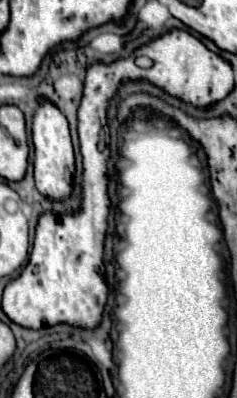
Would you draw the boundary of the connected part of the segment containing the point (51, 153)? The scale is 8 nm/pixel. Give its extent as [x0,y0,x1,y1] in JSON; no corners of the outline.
[33,101,75,201]

